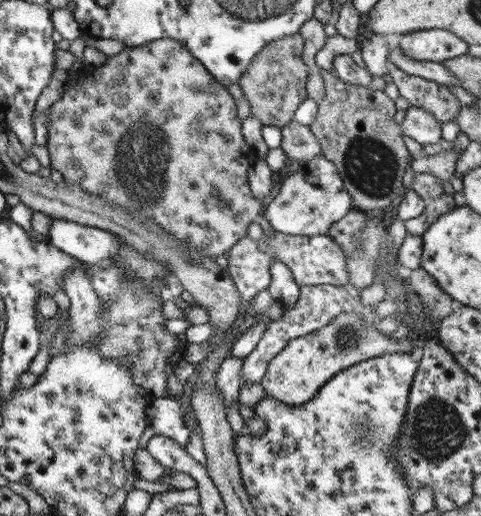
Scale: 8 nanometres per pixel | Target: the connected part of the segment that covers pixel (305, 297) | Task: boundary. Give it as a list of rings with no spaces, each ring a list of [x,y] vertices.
[[[346,284],[300,287],[296,304],[292,308],[284,309],[278,320],[271,321],[265,326],[265,331],[258,340],[255,349],[252,349],[252,352],[242,359],[242,365],[240,365],[241,384],[260,382],[264,372],[266,372],[268,361],[274,358],[290,340],[305,336],[309,332],[326,326],[330,320],[334,320],[342,312],[368,312],[370,314],[368,306],[360,304],[359,292],[360,290]]]

